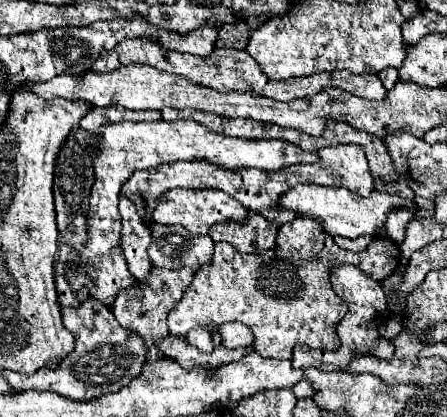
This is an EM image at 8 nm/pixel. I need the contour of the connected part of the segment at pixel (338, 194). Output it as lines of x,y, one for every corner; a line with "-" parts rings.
322,185
292,187
290,191
286,191
286,195
282,195
282,199
278,199
278,203
282,203
282,207
290,207
290,211
294,211
298,217
318,219
326,233
342,235
342,237
350,237
350,239
354,239
358,235
376,235
376,229
384,229
386,213
392,207
416,209
416,205
412,201
402,199
398,195
372,191
370,197
360,197
360,195
354,195
352,191
346,191
344,187
336,189
336,187
322,187

